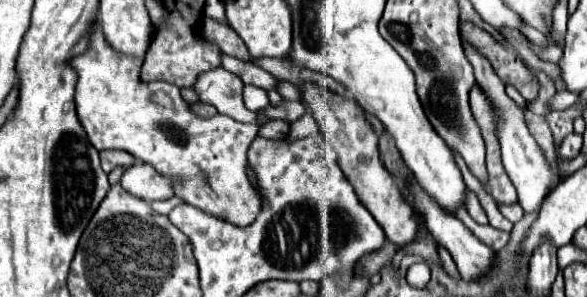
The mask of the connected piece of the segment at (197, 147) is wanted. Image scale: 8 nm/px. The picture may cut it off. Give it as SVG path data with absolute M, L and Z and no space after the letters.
M100 24L92 30L90 50L76 56L70 64L78 72L76 112L94 148L126 150L136 160L154 166L162 176L170 178L174 194L184 202L238 226L254 222L260 200L246 172L248 144L258 136L258 126L264 118L298 120L306 112L302 102L286 100L286 104L280 106L270 104L270 108L264 108L258 120L250 124L236 122L222 114L214 118L194 116L182 100L178 86L168 82L144 82L140 78L142 60L118 56L106 44Z

